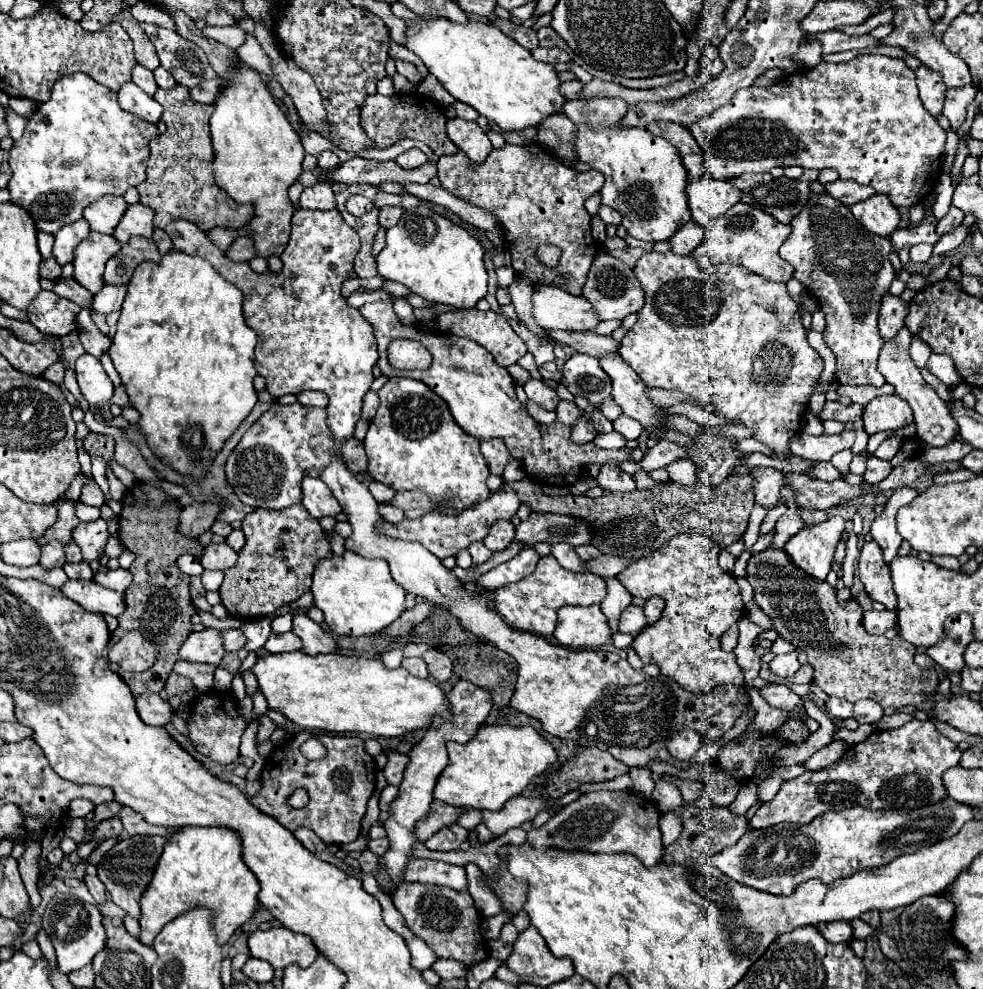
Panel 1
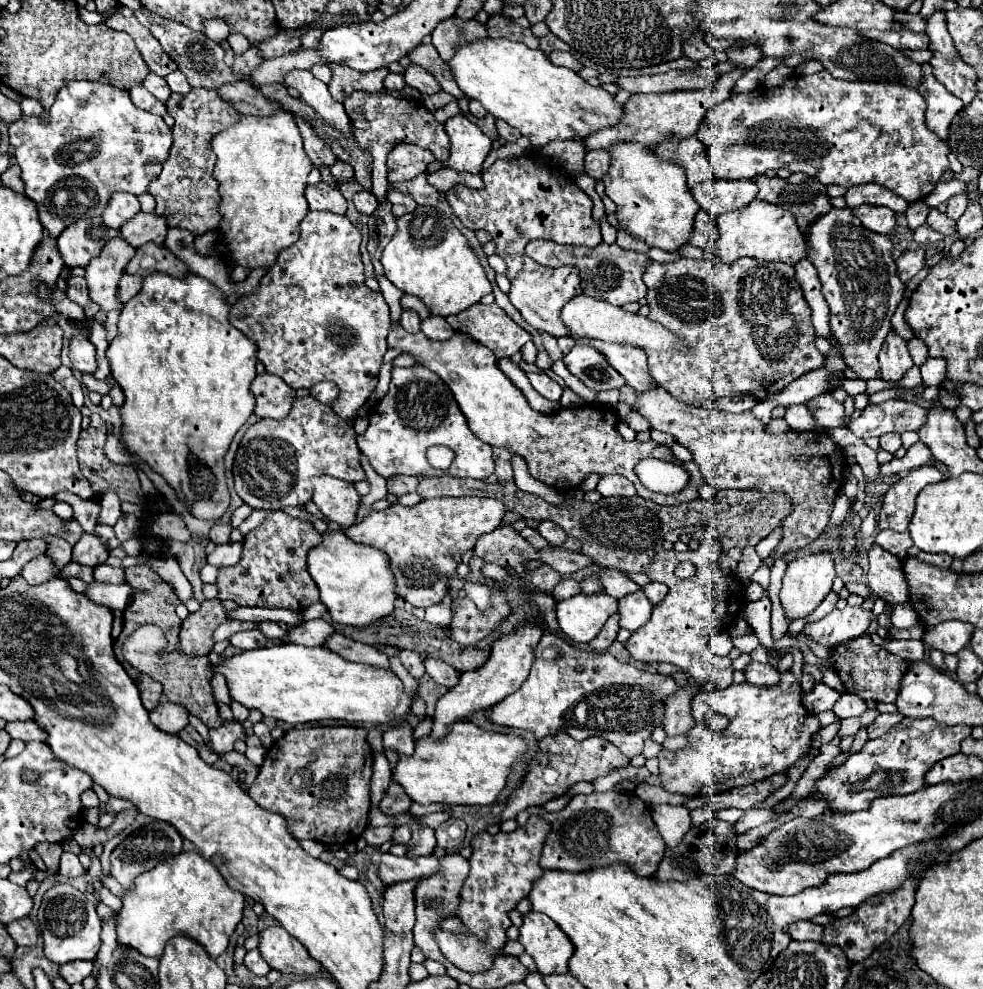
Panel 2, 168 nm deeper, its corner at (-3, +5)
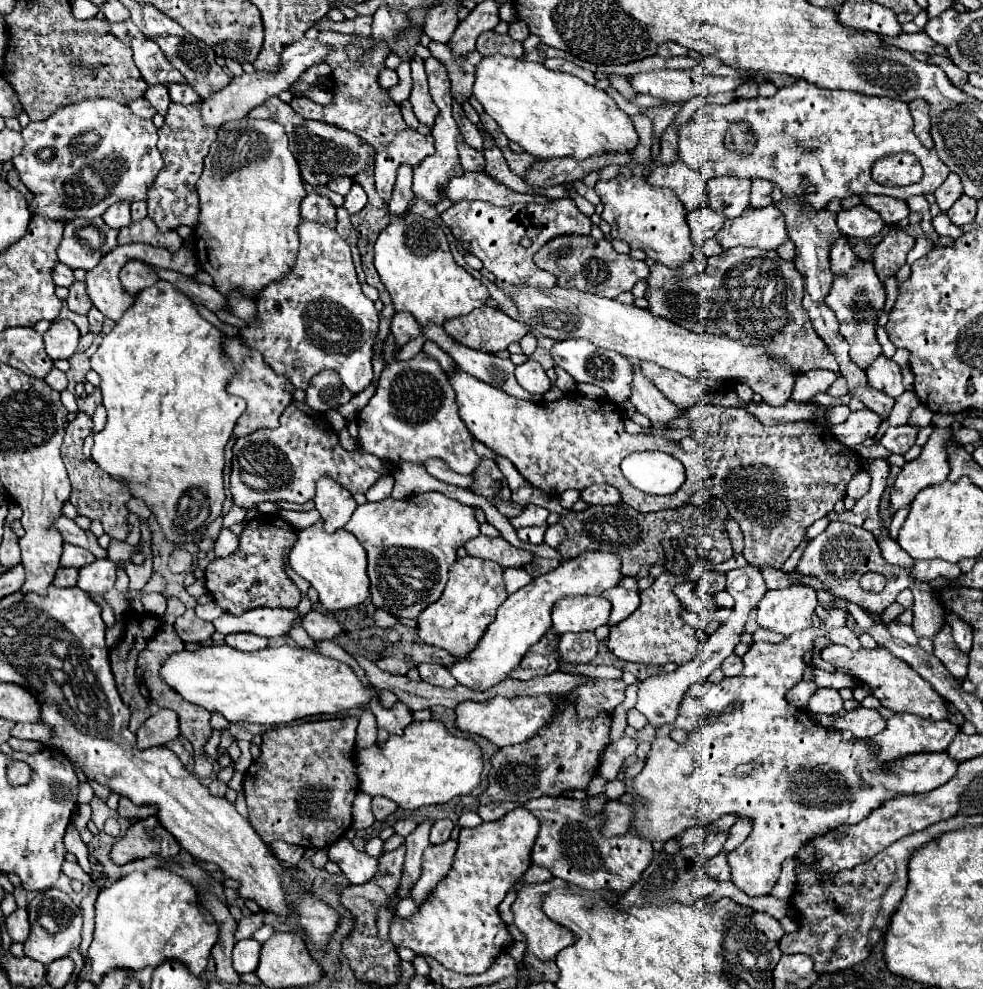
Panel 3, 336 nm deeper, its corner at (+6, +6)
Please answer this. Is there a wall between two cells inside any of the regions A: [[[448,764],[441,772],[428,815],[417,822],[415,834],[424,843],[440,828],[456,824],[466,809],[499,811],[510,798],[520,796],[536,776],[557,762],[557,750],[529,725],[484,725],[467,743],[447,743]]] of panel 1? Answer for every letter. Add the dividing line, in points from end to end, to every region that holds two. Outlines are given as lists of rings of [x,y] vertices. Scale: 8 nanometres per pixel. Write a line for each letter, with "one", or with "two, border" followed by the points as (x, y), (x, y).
A: two, border (434, 799), (436, 798), (465, 809)

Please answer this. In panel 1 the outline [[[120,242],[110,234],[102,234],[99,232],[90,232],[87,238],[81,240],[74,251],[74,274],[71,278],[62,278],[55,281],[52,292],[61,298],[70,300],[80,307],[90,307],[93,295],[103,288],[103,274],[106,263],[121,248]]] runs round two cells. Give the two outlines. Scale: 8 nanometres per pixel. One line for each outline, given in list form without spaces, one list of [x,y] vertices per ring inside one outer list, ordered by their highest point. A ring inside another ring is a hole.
[[[90,232],[74,251],[73,277],[91,294],[96,294],[104,286],[103,274],[106,263],[121,246],[110,234]]]
[[[60,277],[59,280],[55,281],[52,289],[52,292],[57,294],[57,296],[70,300],[80,307],[90,307],[92,302],[93,294],[87,291],[85,287],[81,286],[74,277]]]

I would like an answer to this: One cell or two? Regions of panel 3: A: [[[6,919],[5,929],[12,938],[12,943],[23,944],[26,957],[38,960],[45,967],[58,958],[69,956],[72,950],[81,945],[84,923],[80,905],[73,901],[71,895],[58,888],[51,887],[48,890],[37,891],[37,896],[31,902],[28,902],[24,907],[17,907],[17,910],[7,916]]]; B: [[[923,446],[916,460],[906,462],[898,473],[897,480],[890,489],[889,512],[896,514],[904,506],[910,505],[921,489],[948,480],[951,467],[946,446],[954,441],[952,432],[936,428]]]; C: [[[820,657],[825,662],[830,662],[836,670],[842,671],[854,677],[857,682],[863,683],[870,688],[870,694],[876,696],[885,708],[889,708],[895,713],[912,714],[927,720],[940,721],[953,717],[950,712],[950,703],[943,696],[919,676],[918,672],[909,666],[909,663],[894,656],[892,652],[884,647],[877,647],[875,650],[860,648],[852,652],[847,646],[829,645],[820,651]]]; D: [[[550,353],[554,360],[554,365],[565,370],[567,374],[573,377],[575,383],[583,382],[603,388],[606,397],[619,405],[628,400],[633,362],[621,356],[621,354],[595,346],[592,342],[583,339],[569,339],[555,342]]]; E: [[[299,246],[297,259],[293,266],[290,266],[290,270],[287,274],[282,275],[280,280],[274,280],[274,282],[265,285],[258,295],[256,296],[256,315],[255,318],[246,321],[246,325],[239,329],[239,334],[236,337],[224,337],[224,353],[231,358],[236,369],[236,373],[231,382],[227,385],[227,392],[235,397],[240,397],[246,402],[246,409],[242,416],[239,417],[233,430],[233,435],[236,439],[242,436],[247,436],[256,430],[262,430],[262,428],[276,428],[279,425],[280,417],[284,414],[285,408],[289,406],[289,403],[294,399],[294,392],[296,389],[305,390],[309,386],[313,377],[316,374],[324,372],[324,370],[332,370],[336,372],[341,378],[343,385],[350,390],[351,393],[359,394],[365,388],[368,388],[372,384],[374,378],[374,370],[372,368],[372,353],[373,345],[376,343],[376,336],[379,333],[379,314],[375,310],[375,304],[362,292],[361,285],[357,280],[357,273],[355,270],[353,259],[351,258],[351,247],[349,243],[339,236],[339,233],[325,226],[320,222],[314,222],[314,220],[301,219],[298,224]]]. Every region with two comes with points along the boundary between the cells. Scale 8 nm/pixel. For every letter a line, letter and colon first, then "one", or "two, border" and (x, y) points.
A: two, border (25, 906), (29, 922), (29, 933), (23, 944)
B: one
C: one
D: one
E: two, border (238, 335), (248, 348), (256, 350), (273, 370), (285, 377), (296, 388)

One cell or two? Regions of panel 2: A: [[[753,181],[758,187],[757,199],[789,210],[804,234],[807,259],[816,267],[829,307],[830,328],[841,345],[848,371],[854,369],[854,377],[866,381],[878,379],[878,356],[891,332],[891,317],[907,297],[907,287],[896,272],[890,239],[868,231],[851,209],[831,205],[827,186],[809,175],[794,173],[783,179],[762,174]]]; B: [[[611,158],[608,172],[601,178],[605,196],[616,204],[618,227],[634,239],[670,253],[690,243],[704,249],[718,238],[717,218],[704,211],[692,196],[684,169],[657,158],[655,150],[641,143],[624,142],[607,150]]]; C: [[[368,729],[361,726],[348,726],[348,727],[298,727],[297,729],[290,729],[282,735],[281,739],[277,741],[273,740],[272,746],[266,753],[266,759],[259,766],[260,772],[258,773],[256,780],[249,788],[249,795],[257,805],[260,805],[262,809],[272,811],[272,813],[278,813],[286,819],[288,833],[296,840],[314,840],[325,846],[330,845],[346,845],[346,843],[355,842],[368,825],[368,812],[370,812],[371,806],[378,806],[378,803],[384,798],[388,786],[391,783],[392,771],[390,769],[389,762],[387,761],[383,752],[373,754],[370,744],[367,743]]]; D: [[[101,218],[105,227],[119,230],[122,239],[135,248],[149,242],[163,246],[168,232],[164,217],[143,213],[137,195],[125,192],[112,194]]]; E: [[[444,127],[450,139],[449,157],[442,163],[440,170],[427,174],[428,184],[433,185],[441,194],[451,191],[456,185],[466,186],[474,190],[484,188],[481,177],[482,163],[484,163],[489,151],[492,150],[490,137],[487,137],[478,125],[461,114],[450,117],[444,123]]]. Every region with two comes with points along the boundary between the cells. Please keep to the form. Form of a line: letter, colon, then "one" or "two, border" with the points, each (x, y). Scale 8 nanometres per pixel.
A: two, border (832, 205), (830, 210), (822, 214), (807, 229), (806, 236)
B: two, border (701, 208), (695, 213), (691, 236), (688, 239), (689, 242)
C: two, border (373, 754), (372, 771), (369, 781), (369, 802), (371, 805)
D: two, border (141, 210), (129, 219), (118, 229)
E: two, border (442, 168), (453, 168), (459, 171), (480, 174)

